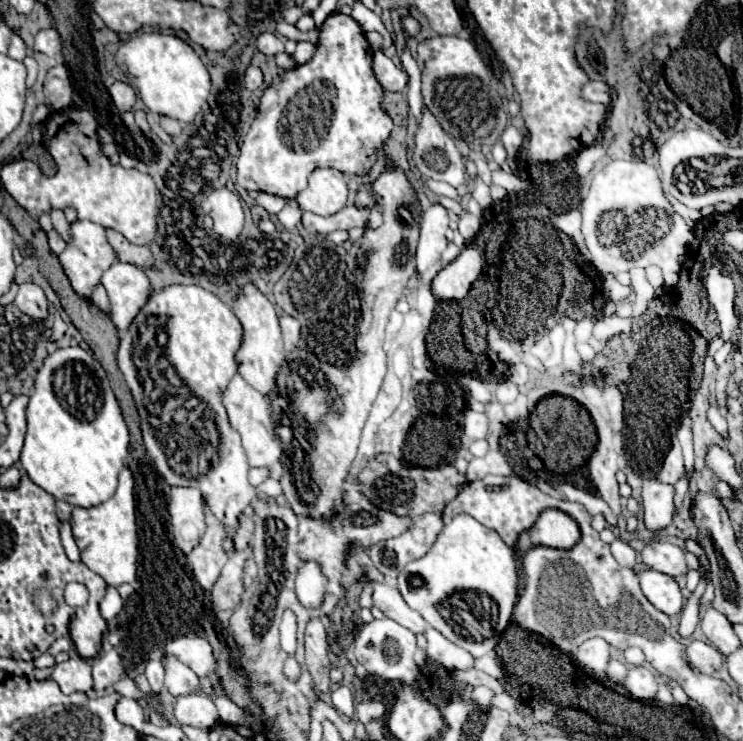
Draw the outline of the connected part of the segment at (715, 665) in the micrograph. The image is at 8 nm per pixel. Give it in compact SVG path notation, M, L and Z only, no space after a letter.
M703 641L689 643L687 657L695 669L699 669L701 673L707 673L707 675L715 673L723 665L723 655L713 645L707 645Z

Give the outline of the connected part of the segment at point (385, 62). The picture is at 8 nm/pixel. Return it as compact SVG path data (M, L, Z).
M375 51L373 53L373 71L377 81L387 89L387 91L401 91L405 89L408 82L407 75L398 76L402 69L394 66L393 61L383 53Z

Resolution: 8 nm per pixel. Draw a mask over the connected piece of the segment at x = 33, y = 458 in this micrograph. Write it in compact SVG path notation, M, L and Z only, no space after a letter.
M81 347L59 349L49 355L35 377L35 393L27 405L27 435L21 449L21 465L41 489L75 507L95 507L117 489L117 475L125 467L129 431L101 363Z

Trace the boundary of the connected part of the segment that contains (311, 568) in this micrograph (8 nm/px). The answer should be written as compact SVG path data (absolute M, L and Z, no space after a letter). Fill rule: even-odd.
M309 561L297 573L297 597L305 607L317 607L323 601L325 593L325 577L319 571L319 565Z

